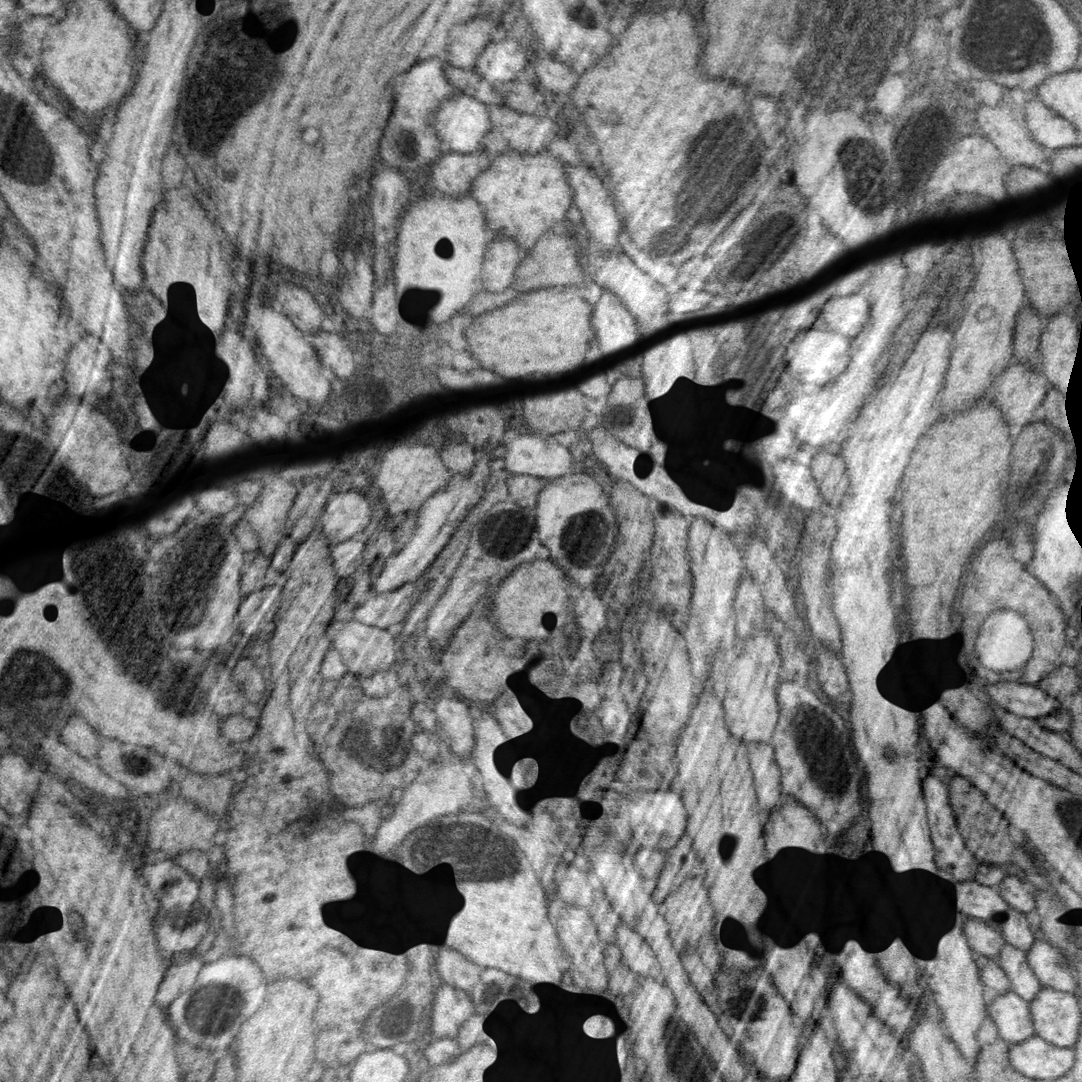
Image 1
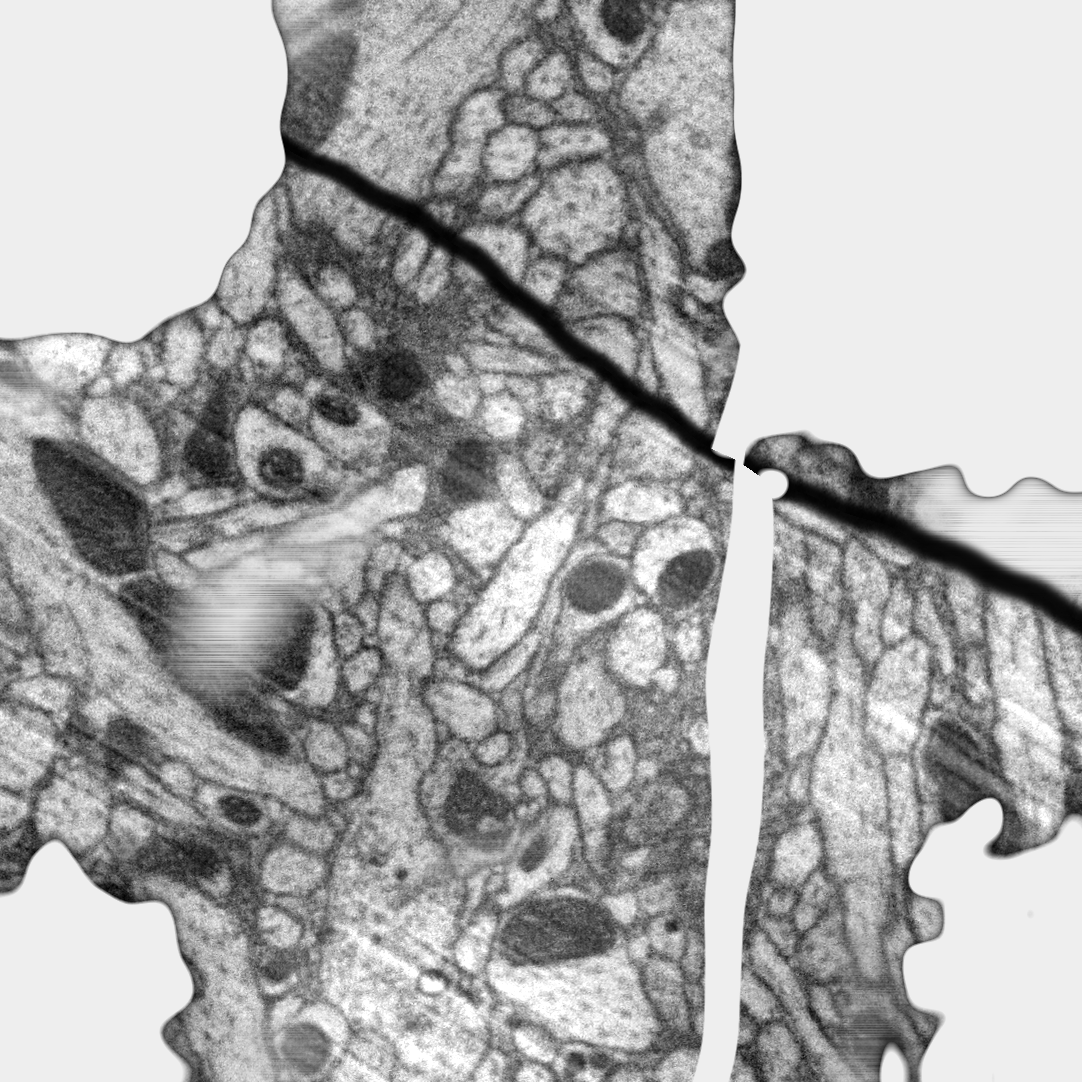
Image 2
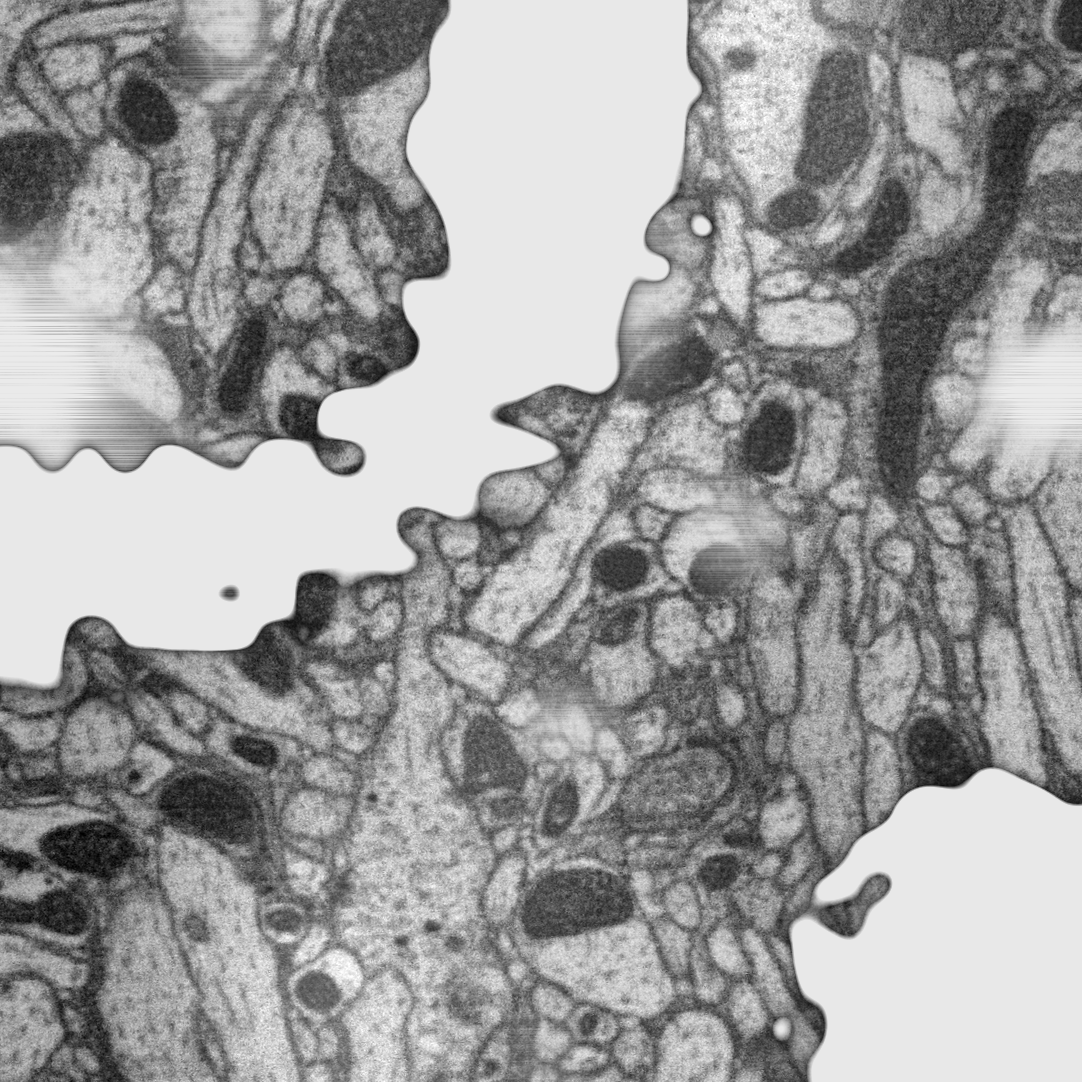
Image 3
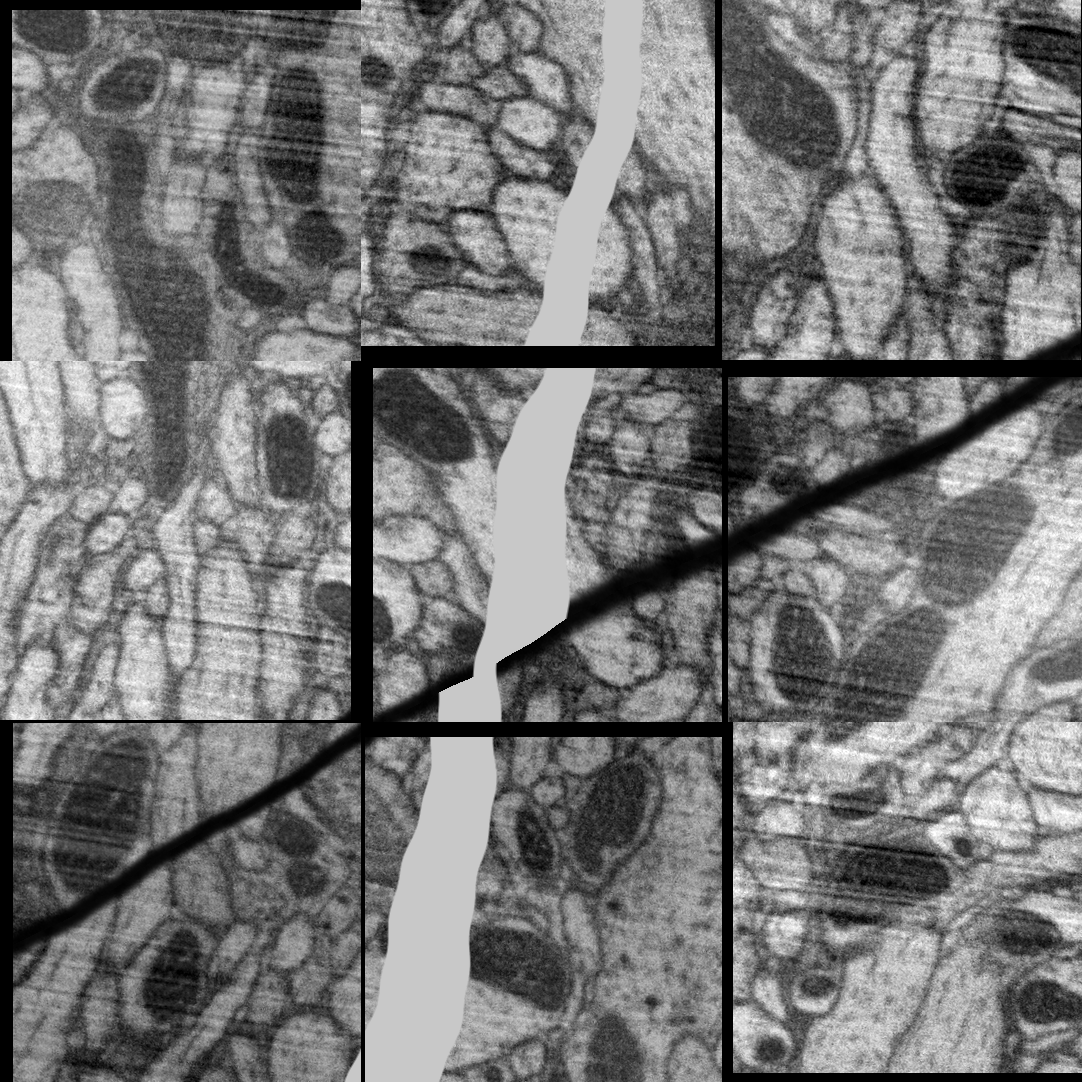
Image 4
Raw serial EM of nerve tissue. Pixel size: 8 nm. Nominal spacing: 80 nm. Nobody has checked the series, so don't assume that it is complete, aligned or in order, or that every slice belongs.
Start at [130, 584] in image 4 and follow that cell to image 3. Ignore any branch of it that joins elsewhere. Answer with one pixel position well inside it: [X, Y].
[898, 554]

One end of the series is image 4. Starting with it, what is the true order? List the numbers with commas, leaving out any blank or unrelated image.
4, 3, 2, 1

